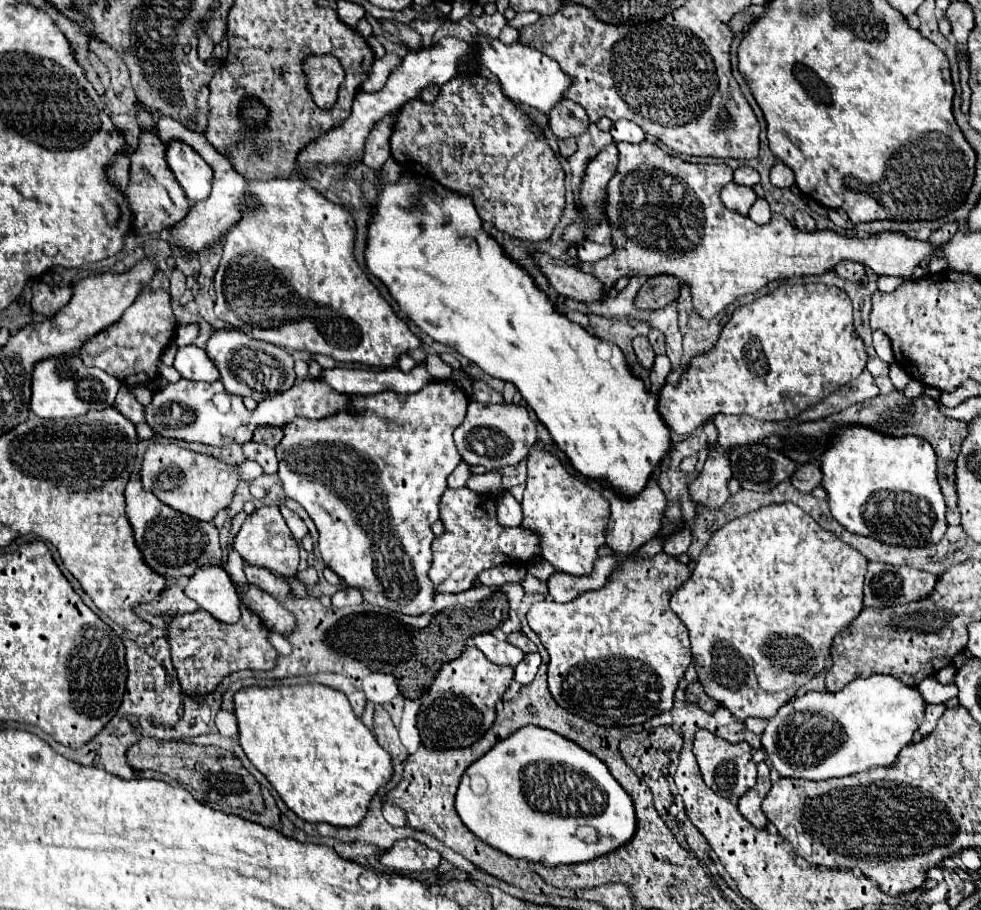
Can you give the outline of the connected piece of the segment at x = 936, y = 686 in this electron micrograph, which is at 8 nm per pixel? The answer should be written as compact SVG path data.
M928 675L926 679L920 681L918 691L922 693L922 697L926 697L928 703L944 703L946 699L952 699L958 695L958 687L954 683L942 685L936 681L934 675Z

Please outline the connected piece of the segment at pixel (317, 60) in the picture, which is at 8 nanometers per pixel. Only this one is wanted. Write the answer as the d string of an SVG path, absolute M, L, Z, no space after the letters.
M330 55L312 57L306 61L304 71L308 73L308 87L312 91L312 97L316 99L316 105L332 107L334 93L338 91L338 85L344 79L344 71L342 71L340 63Z

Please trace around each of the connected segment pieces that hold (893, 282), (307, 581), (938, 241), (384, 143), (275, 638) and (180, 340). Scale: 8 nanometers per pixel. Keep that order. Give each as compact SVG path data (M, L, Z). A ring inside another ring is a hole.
M880 277L880 279L877 280L877 287L878 290L882 292L890 293L903 283L908 283L908 281L912 281L912 279L896 279L896 277Z
M308 567L306 571L302 571L302 573L298 573L296 575L296 581L300 581L300 583L304 583L306 587L314 587L316 583L318 583L318 573L316 573L316 569L314 567Z
M948 221L944 223L940 229L936 229L930 236L930 241L938 247L938 245L944 245L952 239L952 235L958 231L958 221Z
M386 117L384 121L376 123L374 129L370 131L370 137L366 141L366 149L364 149L364 157L362 163L368 167L382 167L388 157L390 157L390 133L392 133L392 123L394 117Z
M274 631L268 633L268 641L272 643L272 647L278 651L278 655L288 655L290 653L290 643L282 637L282 635L276 635Z
M188 323L188 325L178 325L176 327L176 335L174 335L174 343L180 345L190 345L194 343L194 339L198 337L200 327L196 323Z

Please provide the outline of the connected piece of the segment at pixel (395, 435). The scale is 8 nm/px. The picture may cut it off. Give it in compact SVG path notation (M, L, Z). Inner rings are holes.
M446 379L446 381L430 381L426 387L422 387L416 393L394 393L394 391L382 391L376 395L350 395L350 409L348 411L338 411L336 415L328 415L320 421L312 421L312 419L294 419L292 423L288 423L288 427L284 427L284 437L282 441L276 445L276 457L278 457L278 477L282 481L284 493L288 499L298 501L306 513L312 517L312 521L318 527L320 533L320 555L324 559L324 563L336 573L340 575L348 587L354 587L362 593L364 601L372 603L372 605L380 605L386 607L390 611L398 611L404 615L422 615L424 611L428 611L432 607L432 599L434 599L434 587L432 581L428 579L428 569L432 563L432 551L430 551L430 543L434 539L432 533L432 523L440 519L440 495L444 495L446 491L446 479L448 475L454 471L454 467L460 463L460 455L456 451L454 439L452 439L452 431L464 421L466 415L466 407L468 407L470 399L466 395L464 389L460 389L454 381Z

